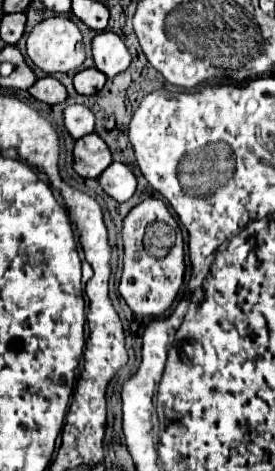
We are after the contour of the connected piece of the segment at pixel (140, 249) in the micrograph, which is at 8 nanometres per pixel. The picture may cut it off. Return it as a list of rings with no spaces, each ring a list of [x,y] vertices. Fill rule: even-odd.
[[[149,197],[145,201],[141,201],[139,205],[135,205],[129,211],[129,215],[123,219],[125,259],[123,259],[123,275],[121,275],[121,283],[119,283],[119,293],[135,315],[161,317],[171,307],[171,303],[175,301],[175,297],[183,285],[183,279],[185,279],[185,242],[179,228],[179,223],[173,219],[167,205],[155,197]],[[151,221],[165,221],[176,231],[176,243],[169,251],[169,255],[163,259],[155,259],[145,252],[143,237],[145,227]]]

